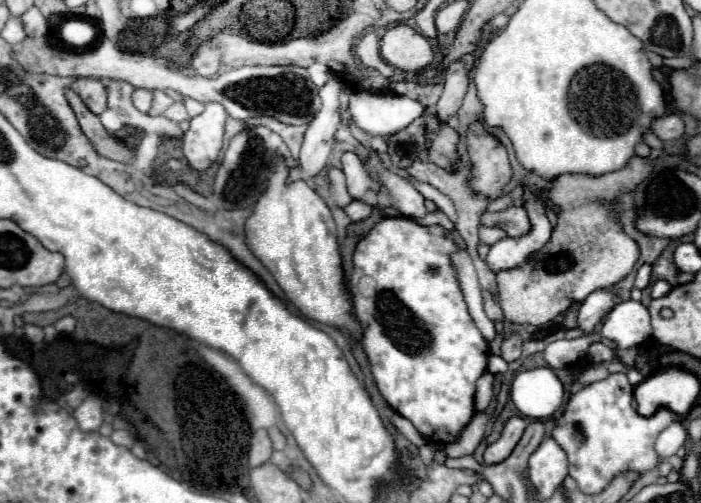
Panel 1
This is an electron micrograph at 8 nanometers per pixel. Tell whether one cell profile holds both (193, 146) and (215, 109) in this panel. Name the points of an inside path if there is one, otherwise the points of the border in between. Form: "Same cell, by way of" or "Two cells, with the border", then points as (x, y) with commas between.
Same cell, by way of (206, 128)

